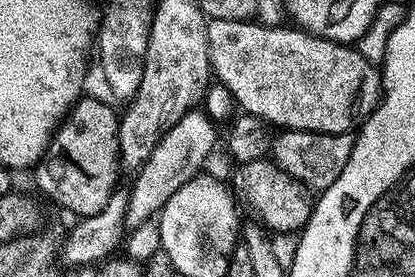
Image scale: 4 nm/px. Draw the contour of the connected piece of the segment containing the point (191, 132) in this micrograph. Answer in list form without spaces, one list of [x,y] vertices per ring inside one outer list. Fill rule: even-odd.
[[[194,109],[180,119],[179,122],[167,132],[155,145],[151,157],[136,172],[133,188],[128,188],[125,224],[132,229],[150,222],[161,210],[167,198],[167,186],[165,187],[165,167],[189,167],[192,163],[201,163],[209,155],[209,150],[217,143],[217,131],[214,120],[205,114],[204,110]]]

